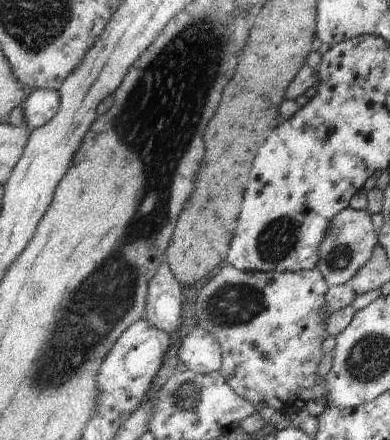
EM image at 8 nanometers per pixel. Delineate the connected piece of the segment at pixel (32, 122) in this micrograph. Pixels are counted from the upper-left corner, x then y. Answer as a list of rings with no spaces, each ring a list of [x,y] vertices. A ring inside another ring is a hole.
[[[59,90],[29,91],[23,109],[25,121],[33,130],[46,125],[59,112],[61,103]]]

